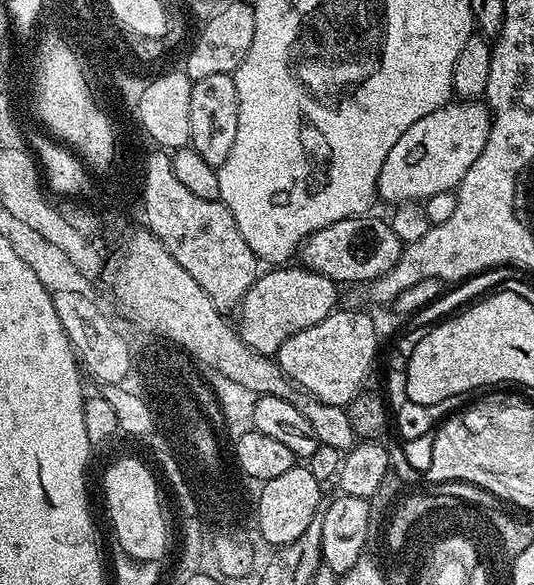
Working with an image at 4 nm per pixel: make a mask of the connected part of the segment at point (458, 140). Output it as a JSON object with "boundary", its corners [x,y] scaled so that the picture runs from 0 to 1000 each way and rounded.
{"boundary":[[[845,171],[833,181],[801,191],[794,205],[779,205],[727,260],[719,287],[712,287],[706,337],[728,349],[796,342],[824,328],[856,326],[876,287],[891,280],[891,267],[914,246],[919,212],[918,183],[903,171]]]}

